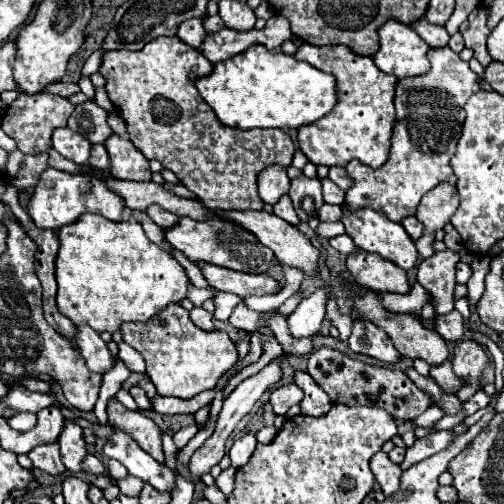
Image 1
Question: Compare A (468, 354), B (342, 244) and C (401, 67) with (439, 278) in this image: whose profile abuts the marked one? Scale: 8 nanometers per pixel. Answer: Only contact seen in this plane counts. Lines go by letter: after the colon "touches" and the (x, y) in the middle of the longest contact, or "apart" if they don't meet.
A: apart
B: apart
C: apart

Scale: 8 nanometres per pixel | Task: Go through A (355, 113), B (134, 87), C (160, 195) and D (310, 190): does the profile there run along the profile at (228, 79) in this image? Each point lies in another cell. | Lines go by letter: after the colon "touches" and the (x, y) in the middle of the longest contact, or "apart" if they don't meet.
A: touches (335, 88)
B: touches (217, 116)
C: apart
D: apart

